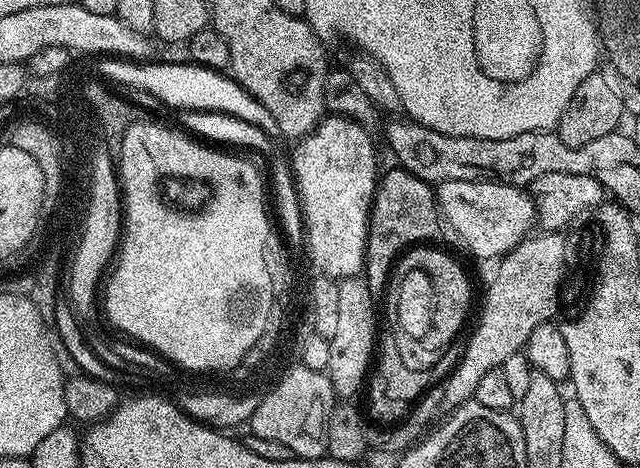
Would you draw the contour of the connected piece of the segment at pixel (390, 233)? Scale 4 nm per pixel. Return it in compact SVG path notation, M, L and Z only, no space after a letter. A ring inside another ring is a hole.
M393 167L389 174L377 182L373 195L373 208L369 211L369 234L365 240L365 267L363 276L374 299L385 293L385 280L398 257L418 243L432 242L439 225L439 210L434 186L408 173L406 169Z

